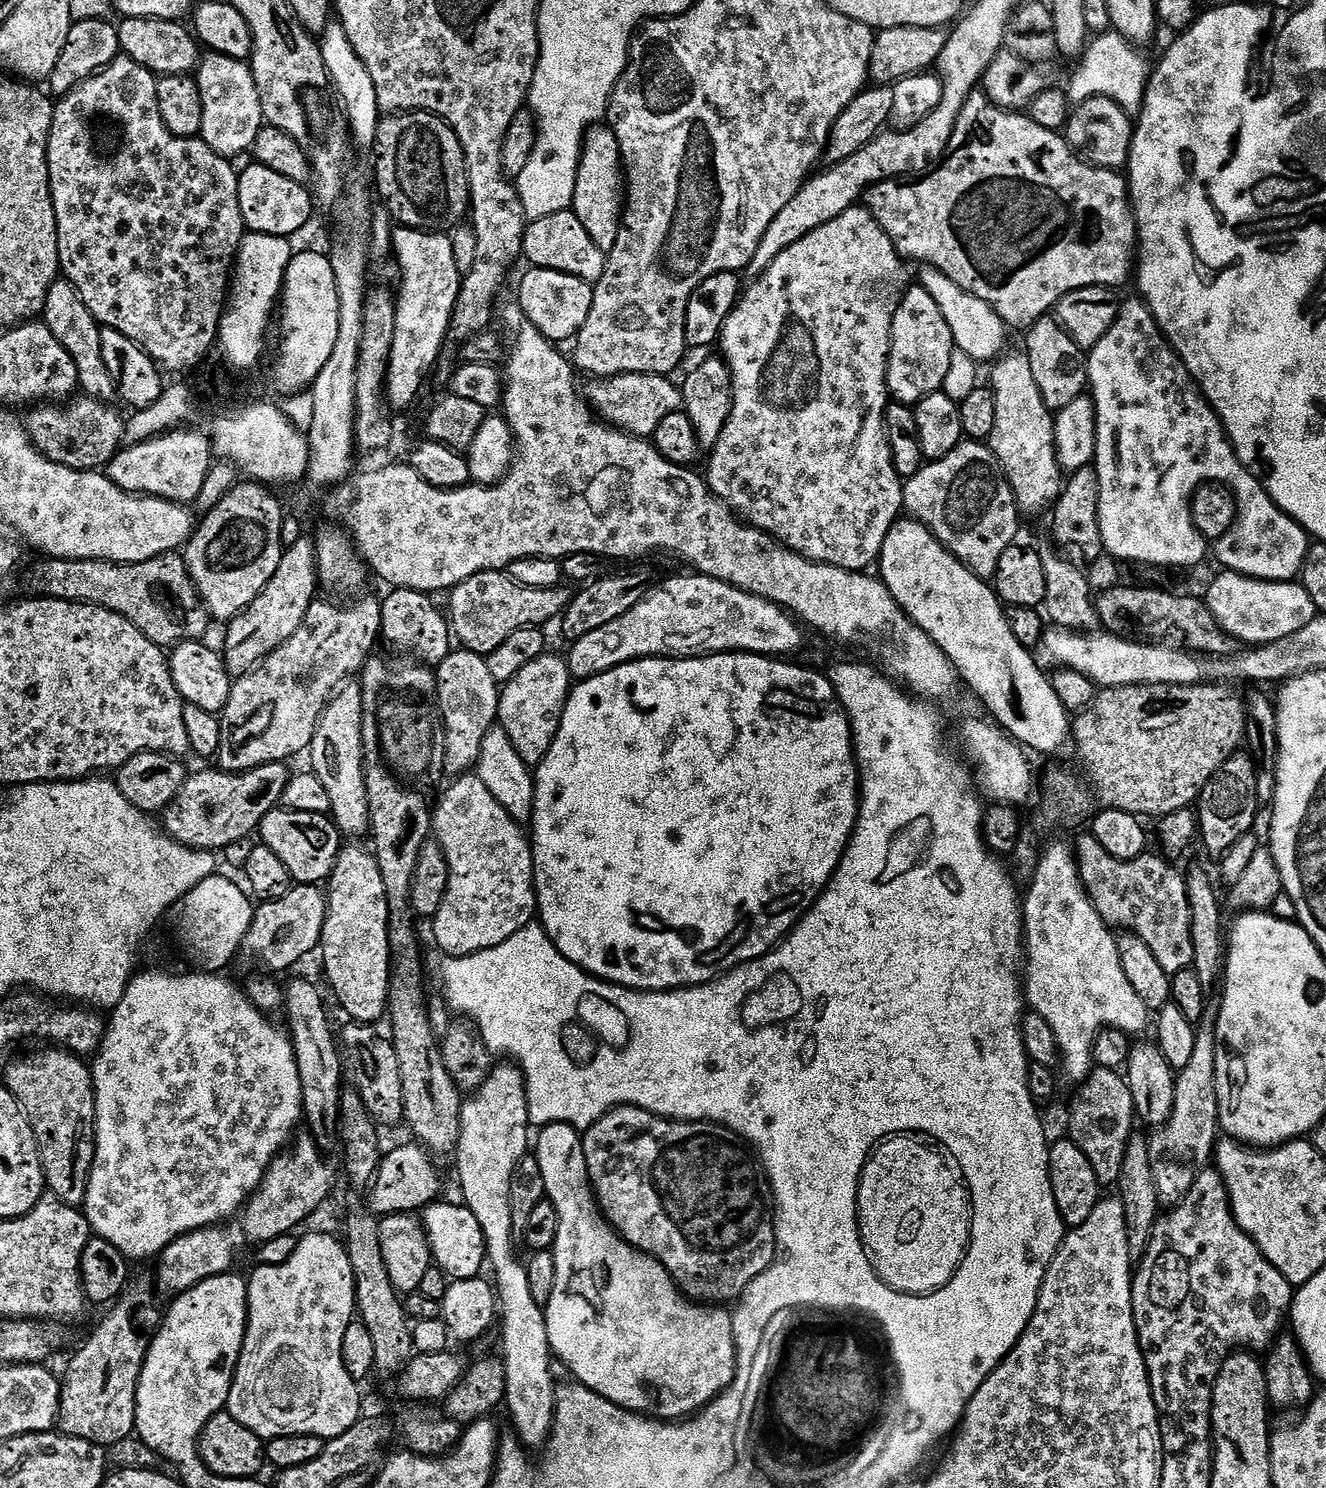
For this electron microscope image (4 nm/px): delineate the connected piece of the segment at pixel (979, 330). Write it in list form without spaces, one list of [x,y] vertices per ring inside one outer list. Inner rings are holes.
[[[923,265],[920,269],[919,285],[930,294],[942,310],[942,316],[949,323],[957,349],[960,349],[975,362],[985,364],[999,359],[1006,346],[1008,327],[998,318],[997,312],[984,300],[972,292],[964,291],[956,282],[951,282],[937,268]]]

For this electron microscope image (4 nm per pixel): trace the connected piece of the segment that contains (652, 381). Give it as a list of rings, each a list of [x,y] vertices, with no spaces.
[[[622,374],[603,378],[594,378],[587,381],[583,387],[582,394],[588,401],[593,413],[609,427],[616,427],[619,430],[640,439],[650,438],[656,432],[659,422],[666,418],[666,414],[681,411],[683,407],[683,391],[681,387],[671,381],[668,376],[644,375],[644,374]]]

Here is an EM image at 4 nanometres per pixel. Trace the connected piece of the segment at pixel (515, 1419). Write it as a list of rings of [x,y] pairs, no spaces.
[[[500,1062],[492,1068],[489,1076],[482,1082],[479,1089],[471,1093],[460,1105],[460,1141],[454,1153],[456,1172],[460,1175],[460,1188],[464,1191],[462,1204],[473,1212],[485,1235],[487,1263],[492,1266],[491,1279],[498,1297],[498,1332],[504,1343],[504,1404],[508,1408],[508,1416],[512,1419],[511,1431],[525,1449],[543,1449],[552,1435],[552,1419],[556,1413],[556,1389],[552,1384],[552,1364],[554,1353],[548,1341],[548,1317],[545,1309],[534,1302],[530,1295],[530,1278],[523,1259],[516,1260],[512,1250],[512,1211],[510,1210],[510,1178],[514,1178],[514,1170],[522,1158],[529,1155],[530,1136],[528,1131],[528,1088],[524,1085],[524,1074],[512,1062]]]

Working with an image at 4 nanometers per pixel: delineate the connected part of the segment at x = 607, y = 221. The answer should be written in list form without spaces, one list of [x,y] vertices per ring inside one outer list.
[[[601,122],[589,128],[588,133],[584,135],[571,211],[575,212],[578,222],[586,226],[586,234],[590,234],[594,246],[598,246],[598,250],[605,254],[614,250],[614,242],[618,242],[625,199],[626,177],[622,171],[618,138],[611,126]]]

